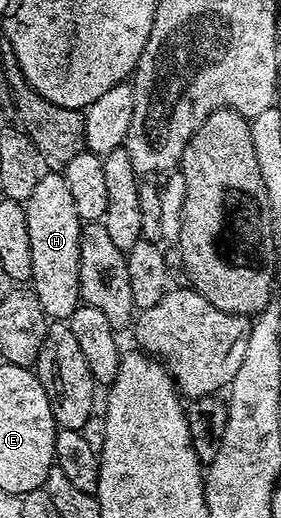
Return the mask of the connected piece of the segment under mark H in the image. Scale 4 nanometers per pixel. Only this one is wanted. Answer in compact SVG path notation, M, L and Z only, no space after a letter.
M47 172L24 205L28 216L28 244L32 244L34 295L40 300L47 319L68 320L80 304L80 236L84 224L78 219L65 177L58 172Z

